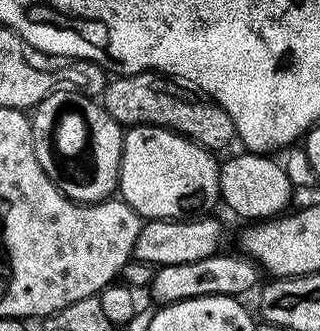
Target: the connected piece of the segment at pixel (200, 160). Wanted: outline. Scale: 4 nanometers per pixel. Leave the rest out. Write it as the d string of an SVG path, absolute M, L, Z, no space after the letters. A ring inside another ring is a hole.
M134 124L124 129L121 138L121 179L119 196L130 204L145 220L184 220L194 214L204 213L214 203L218 203L219 190L218 157L209 149L199 146L193 140L172 132L169 128L160 128L150 124Z

